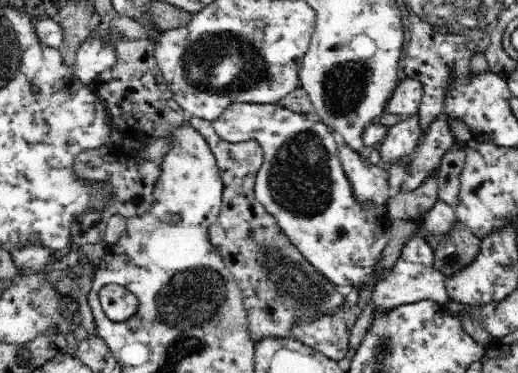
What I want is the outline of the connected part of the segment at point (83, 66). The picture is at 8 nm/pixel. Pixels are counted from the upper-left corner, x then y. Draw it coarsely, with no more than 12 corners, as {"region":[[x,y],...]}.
{"region":[[91,36],[79,46],[71,70],[90,85],[116,61],[114,49]]}

